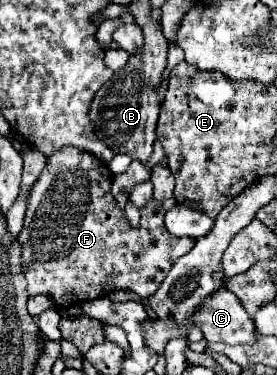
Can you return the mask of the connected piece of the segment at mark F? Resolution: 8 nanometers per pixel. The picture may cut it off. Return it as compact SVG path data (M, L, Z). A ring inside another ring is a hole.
M63 147L63 151L57 151L49 157L45 171L31 189L25 223L21 235L17 237L23 247L21 263L29 283L27 293L31 297L47 293L61 309L67 309L69 305L83 305L89 299L105 297L117 289L129 289L147 299L159 289L159 283L163 283L175 259L193 249L193 239L169 235L163 225L165 209L161 201L153 199L147 203L147 207L141 209L139 227L131 227L123 209L115 203L115 197L111 197L111 177L109 167L101 159L87 151L79 151L77 147Z

